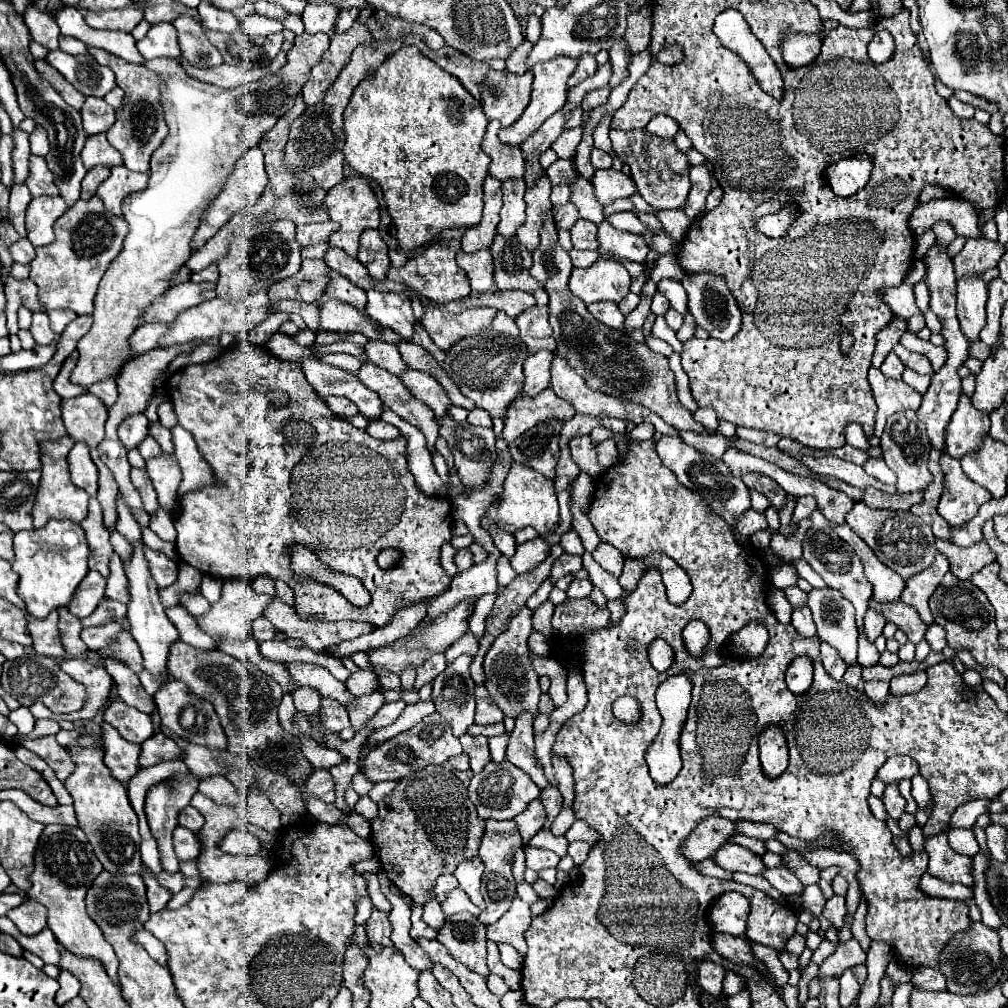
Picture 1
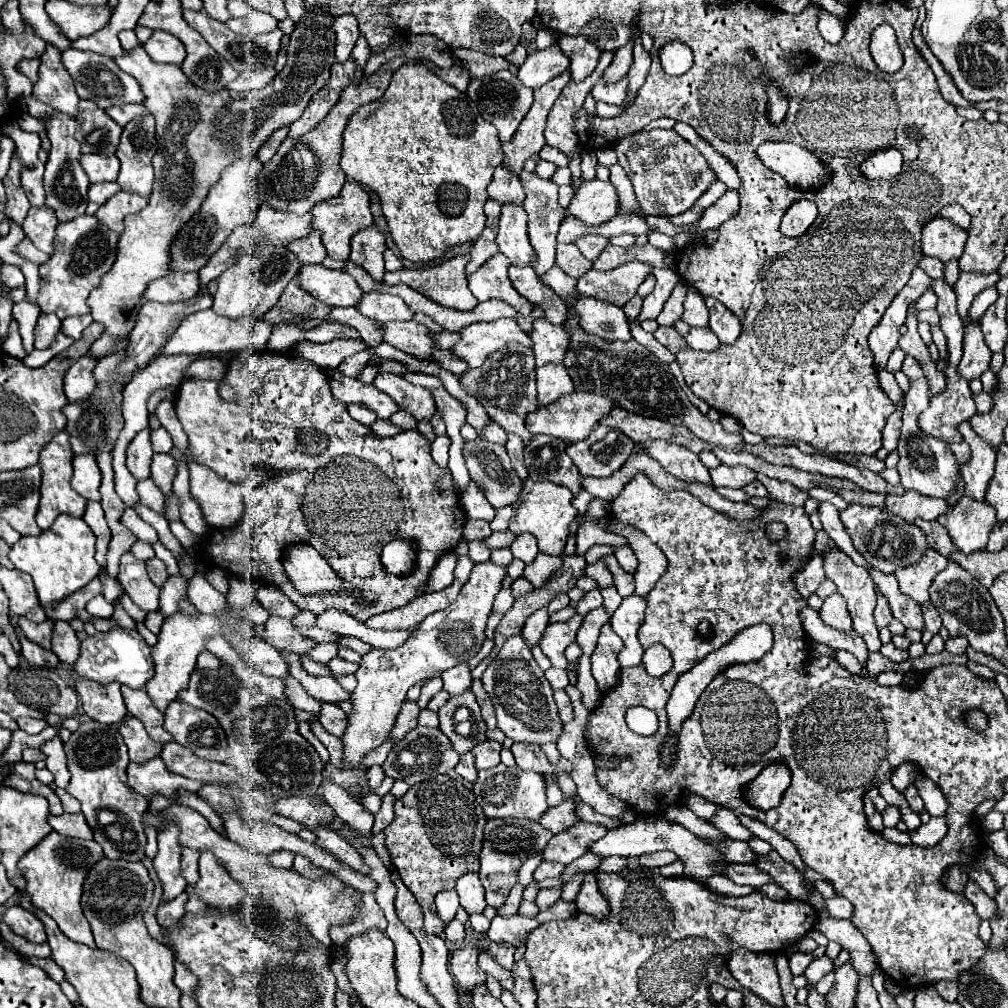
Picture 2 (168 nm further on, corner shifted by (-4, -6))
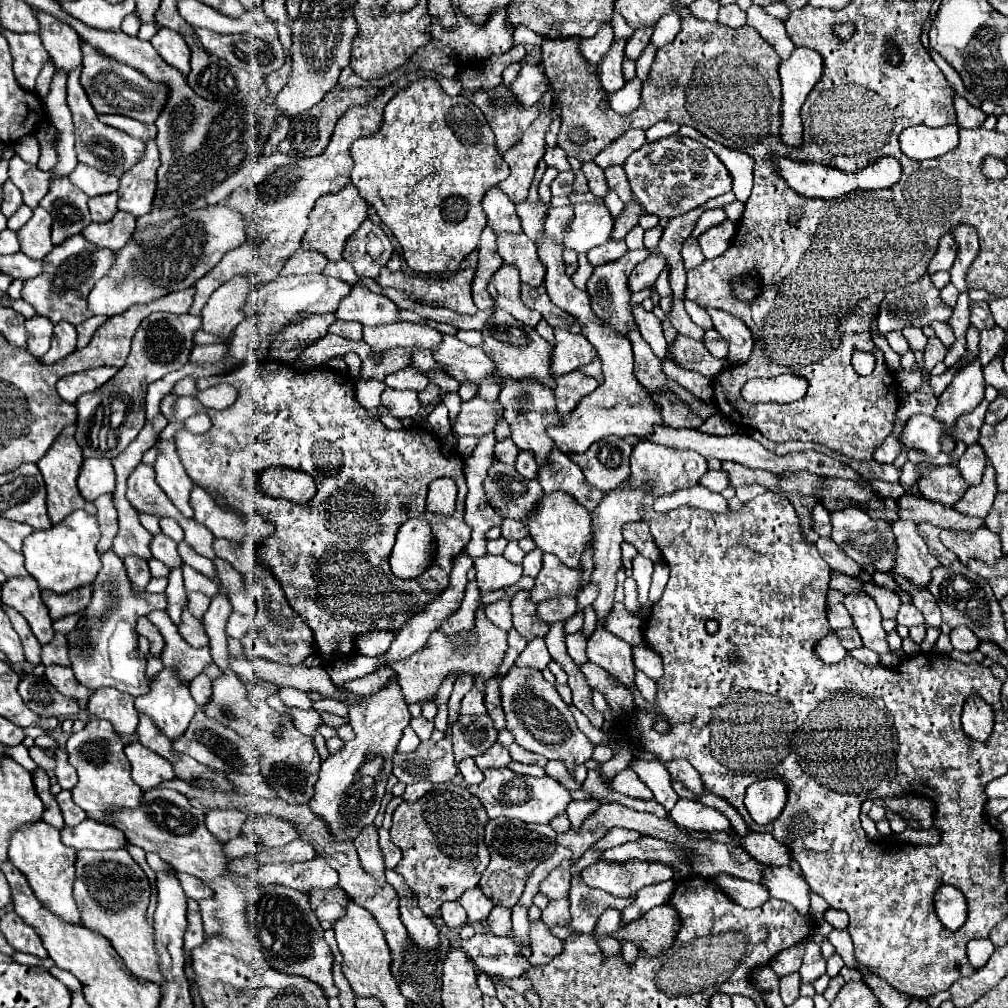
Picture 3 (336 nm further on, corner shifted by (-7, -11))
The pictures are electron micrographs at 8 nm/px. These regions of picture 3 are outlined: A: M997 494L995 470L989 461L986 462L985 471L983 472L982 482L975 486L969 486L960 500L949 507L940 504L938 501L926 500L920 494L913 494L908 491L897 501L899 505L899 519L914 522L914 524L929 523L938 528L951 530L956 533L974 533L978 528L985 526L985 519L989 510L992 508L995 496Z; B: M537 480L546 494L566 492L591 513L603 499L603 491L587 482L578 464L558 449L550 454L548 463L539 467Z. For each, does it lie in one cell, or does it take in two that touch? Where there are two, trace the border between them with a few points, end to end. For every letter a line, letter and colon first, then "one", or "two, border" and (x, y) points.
A: two, border (952, 507), (966, 515), (984, 519)
B: one

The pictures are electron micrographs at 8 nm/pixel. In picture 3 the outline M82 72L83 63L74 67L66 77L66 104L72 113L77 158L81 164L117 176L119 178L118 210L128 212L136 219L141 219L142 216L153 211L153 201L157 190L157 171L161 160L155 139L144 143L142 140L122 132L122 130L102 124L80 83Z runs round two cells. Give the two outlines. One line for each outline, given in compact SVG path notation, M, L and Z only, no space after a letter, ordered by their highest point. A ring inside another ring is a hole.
M83 63L74 67L73 71L67 73L66 83L66 104L72 113L74 134L76 136L75 151L81 164L86 164L95 170L101 170L106 174L117 176L120 179L125 172L129 172L134 167L139 157L146 151L145 143L138 138L129 136L126 132L102 124L98 118L96 110L92 107L90 99L86 95L80 77L83 72Z
M155 139L147 141L145 148L134 167L120 177L117 190L118 210L128 212L136 219L153 211L157 171L161 163Z

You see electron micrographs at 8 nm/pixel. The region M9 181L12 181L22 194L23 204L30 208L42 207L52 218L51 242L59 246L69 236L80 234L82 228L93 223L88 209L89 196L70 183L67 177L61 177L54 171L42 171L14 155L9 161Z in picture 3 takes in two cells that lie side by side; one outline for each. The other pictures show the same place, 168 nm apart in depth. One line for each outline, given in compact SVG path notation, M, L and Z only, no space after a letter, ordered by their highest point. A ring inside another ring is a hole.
M14 155L9 161L9 181L12 181L22 194L23 204L30 208L39 207L39 202L48 193L51 181L57 176L54 171L42 171Z
M57 175L51 181L50 190L39 202L39 207L45 208L52 218L51 242L53 242L53 246L59 246L69 236L80 234L82 228L93 223L88 209L88 200L89 196L70 183L67 177Z

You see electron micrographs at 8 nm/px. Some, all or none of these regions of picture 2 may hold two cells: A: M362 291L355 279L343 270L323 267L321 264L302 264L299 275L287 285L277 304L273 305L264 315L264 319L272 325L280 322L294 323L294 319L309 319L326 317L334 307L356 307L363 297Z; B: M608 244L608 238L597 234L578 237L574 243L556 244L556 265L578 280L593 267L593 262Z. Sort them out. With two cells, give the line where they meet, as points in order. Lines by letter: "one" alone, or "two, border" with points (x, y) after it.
A: two, border (299, 275), (299, 285), (330, 308)
B: two, border (573, 244), (582, 253), (592, 262)

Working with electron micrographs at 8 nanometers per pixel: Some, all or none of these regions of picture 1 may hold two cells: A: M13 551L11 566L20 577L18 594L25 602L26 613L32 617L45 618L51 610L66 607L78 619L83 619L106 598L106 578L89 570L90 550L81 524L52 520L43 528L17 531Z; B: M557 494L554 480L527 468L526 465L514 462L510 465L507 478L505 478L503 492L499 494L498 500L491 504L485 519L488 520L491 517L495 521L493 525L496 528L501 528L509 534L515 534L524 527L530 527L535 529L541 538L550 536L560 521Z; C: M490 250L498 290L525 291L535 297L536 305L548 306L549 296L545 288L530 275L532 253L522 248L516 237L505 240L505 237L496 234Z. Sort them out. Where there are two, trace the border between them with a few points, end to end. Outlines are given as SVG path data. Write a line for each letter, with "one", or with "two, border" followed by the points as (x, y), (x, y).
A: two, border (89, 570), (76, 586), (66, 606)
B: one
C: one

